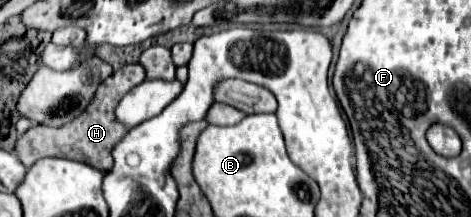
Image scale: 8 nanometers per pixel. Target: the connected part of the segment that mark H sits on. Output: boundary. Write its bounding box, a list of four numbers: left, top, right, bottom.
[17,67,145,171]

